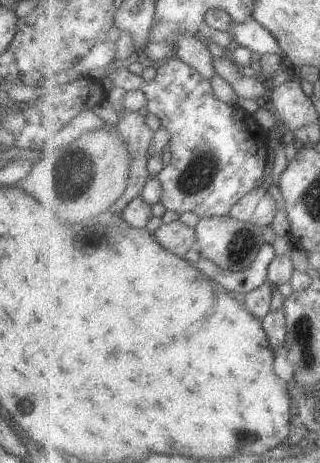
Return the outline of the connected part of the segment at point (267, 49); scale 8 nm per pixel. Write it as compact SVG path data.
M252 18L248 22L234 26L234 33L240 44L261 56L278 53L285 57L279 38L259 20Z

